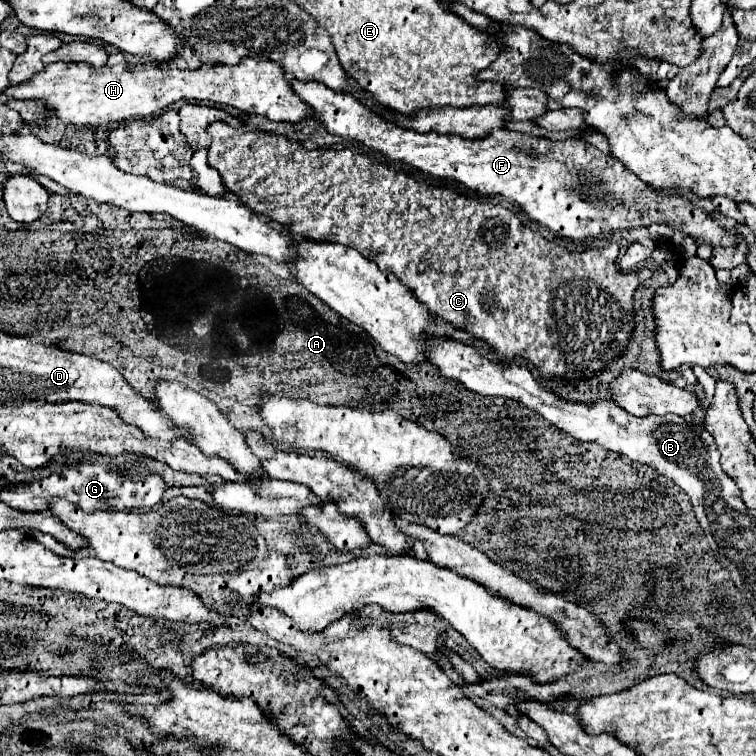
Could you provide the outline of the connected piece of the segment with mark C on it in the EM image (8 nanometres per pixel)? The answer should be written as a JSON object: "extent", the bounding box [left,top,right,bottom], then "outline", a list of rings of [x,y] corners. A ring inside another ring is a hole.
{"extent":[209,122,651,380],"outline":[[[215,122],[209,126],[209,136],[213,138],[211,146],[209,146],[209,166],[215,168],[227,190],[231,190],[233,194],[239,196],[239,200],[251,208],[257,214],[267,216],[269,220],[281,224],[283,228],[287,228],[291,234],[301,234],[307,240],[313,242],[337,242],[337,244],[345,244],[355,248],[359,254],[363,254],[367,260],[375,262],[379,268],[387,268],[391,270],[397,278],[401,278],[401,282],[405,282],[409,288],[415,290],[417,298],[437,316],[441,316],[443,320],[455,324],[457,328],[475,334],[477,338],[485,340],[495,354],[499,356],[501,362],[511,360],[511,358],[527,358],[529,362],[533,362],[539,370],[543,380],[549,378],[549,374],[561,374],[561,378],[585,378],[585,374],[597,374],[597,370],[605,370],[605,366],[609,362],[613,362],[617,358],[617,354],[629,344],[631,340],[631,332],[633,332],[633,290],[651,278],[651,270],[643,268],[639,272],[621,272],[615,264],[617,254],[619,254],[619,246],[617,244],[609,244],[607,248],[589,248],[585,252],[563,252],[563,250],[553,250],[551,242],[547,242],[541,234],[529,230],[527,226],[523,226],[519,222],[519,218],[509,212],[507,208],[501,206],[491,206],[491,204],[481,204],[473,198],[465,198],[449,188],[443,186],[431,186],[431,184],[421,184],[415,182],[413,178],[409,178],[403,172],[395,172],[393,168],[373,162],[369,156],[353,152],[349,148],[345,150],[293,150],[291,144],[285,140],[283,144],[279,142],[279,138],[269,136],[265,132],[255,132],[255,130],[241,130],[241,128],[231,128],[225,122]]]}

